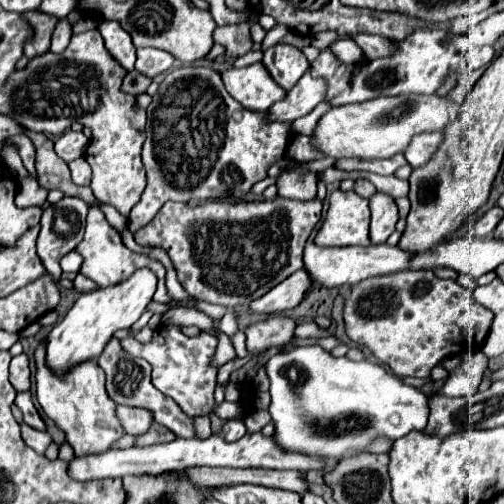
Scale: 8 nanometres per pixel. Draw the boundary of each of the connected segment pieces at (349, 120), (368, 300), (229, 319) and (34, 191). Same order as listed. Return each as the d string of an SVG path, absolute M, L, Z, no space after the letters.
M395 95L395 97L379 97L363 103L339 105L327 111L315 131L313 145L319 147L325 155L343 159L343 157L391 157L403 153L411 139L419 133L427 131L443 131L455 117L457 103L449 99L449 95L441 97L433 95Z
M401 271L395 275L371 277L357 283L345 299L345 329L347 337L357 345L369 347L371 353L381 359L395 375L429 377L431 369L445 357L463 355L467 343L471 341L471 351L479 351L485 337L493 325L495 313L473 299L471 289L459 285L455 279L439 279L433 271Z
M227 311L223 315L223 319L217 323L217 327L225 333L225 335L235 335L237 333L237 321L235 321L235 313Z
M27 175L19 181L19 191L17 191L17 203L19 207L29 207L29 205L45 205L47 201L47 189L39 185L39 181L33 175Z

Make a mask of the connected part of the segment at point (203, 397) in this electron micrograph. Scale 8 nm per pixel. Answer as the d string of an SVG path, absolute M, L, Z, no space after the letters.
M161 325L155 329L151 343L143 345L135 337L125 337L123 349L135 357L143 357L153 367L153 385L167 397L171 397L187 415L211 415L215 409L215 387L217 387L217 367L211 365L215 355L217 337L201 333L197 337L185 337L177 325Z

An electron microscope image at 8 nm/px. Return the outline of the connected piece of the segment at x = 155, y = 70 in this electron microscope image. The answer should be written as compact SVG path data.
M143 47L143 49L137 49L137 63L135 63L135 69L143 75L159 75L163 71L167 71L169 67L175 65L175 57L169 55L167 51L161 51L161 49L155 49L155 47Z

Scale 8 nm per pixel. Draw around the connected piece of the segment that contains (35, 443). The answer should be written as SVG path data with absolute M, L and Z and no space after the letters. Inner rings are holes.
M21 423L21 435L23 435L23 441L37 453L45 453L47 447L51 445L51 435L47 431L37 431L27 423Z

